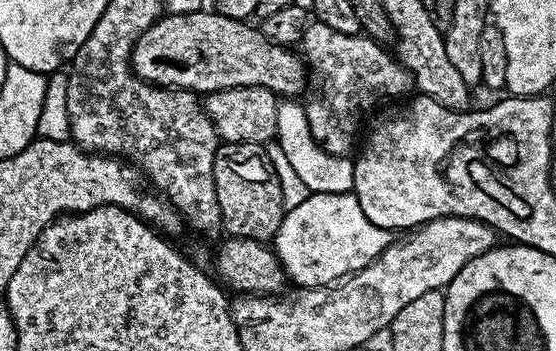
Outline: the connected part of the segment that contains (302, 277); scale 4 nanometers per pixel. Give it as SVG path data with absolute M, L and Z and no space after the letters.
M277 141L265 143L266 154L280 180L282 207L285 210L278 235L272 243L287 279L298 288L329 286L347 274L364 268L373 258L387 250L391 231L372 224L360 208L360 200L351 193L309 193Z

